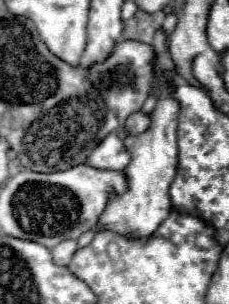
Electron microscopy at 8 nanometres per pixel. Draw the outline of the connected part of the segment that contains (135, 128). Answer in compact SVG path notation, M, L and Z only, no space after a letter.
M137 111L135 115L127 117L127 123L123 125L123 129L127 131L127 135L138 135L146 131L150 126L150 116L143 111Z

